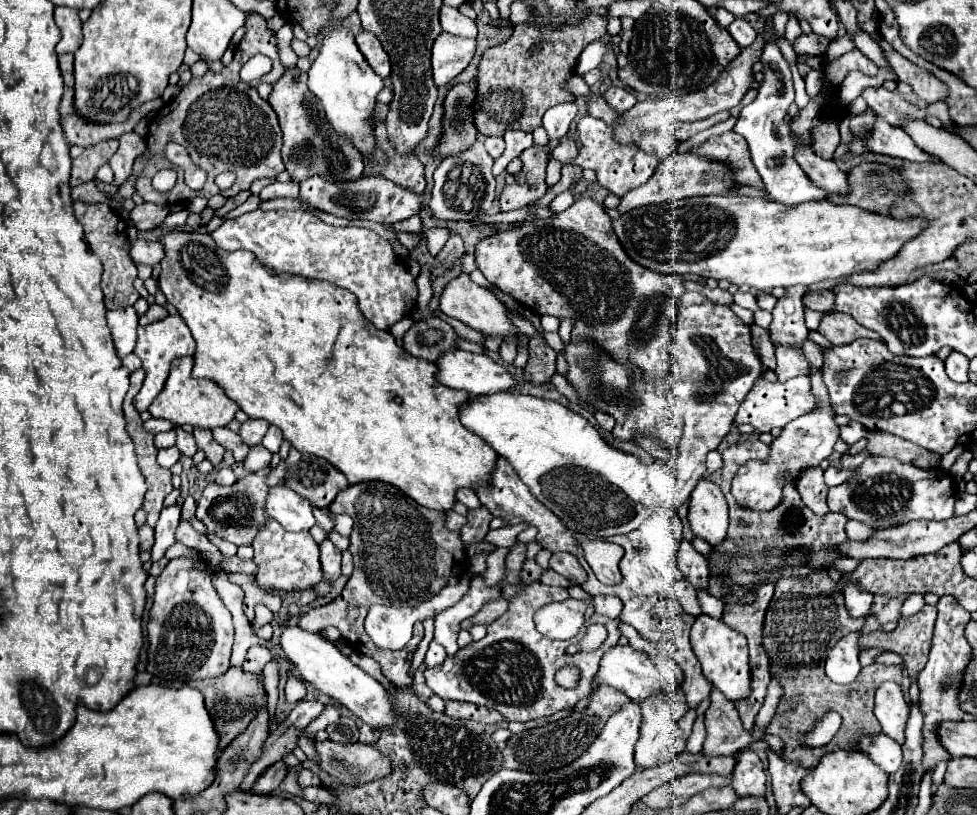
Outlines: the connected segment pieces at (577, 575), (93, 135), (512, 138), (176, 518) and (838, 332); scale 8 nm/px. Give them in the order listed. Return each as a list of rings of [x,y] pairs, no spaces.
[[[556,552],[550,558],[550,568],[556,570],[558,574],[564,574],[566,578],[572,578],[576,584],[582,584],[586,580],[586,570],[580,566],[576,556],[568,552]]]
[[[60,54],[58,60],[60,60],[62,78],[64,78],[64,96],[62,96],[62,102],[60,102],[60,122],[62,122],[64,136],[70,144],[88,148],[88,146],[94,146],[102,140],[120,138],[122,134],[130,132],[134,128],[134,124],[140,118],[144,118],[148,112],[160,110],[164,106],[162,98],[146,102],[146,106],[134,110],[134,118],[130,118],[130,122],[124,122],[124,124],[118,124],[118,126],[98,126],[98,124],[84,122],[82,118],[78,118],[78,114],[74,112],[74,106],[72,106],[72,100],[74,100],[74,74],[72,74],[74,56],[72,54]]]
[[[506,130],[504,134],[506,140],[506,150],[504,154],[494,162],[494,174],[502,174],[508,166],[510,160],[514,160],[516,156],[520,156],[526,148],[530,148],[532,144],[532,134],[530,132],[522,132],[522,130]]]
[[[174,504],[170,508],[164,508],[162,514],[160,514],[160,520],[154,528],[156,542],[152,546],[152,562],[160,560],[164,556],[164,552],[176,542],[174,534],[176,534],[178,524],[180,524],[180,506]]]
[[[842,312],[824,314],[820,320],[820,326],[818,326],[818,332],[822,336],[826,336],[834,346],[844,346],[844,344],[850,344],[858,338],[878,340],[878,334],[858,326],[854,322],[854,318],[850,318],[850,314],[842,314]]]

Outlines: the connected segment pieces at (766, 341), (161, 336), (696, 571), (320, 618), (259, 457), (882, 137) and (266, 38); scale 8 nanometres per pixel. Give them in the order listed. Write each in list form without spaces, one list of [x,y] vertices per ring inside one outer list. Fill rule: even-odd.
[[[752,326],[752,344],[754,344],[754,350],[756,350],[756,354],[760,356],[760,360],[764,362],[764,366],[766,368],[770,368],[770,370],[774,370],[774,366],[776,366],[776,358],[774,358],[774,346],[772,346],[772,342],[770,342],[770,336],[766,334],[766,330],[764,328],[760,328],[760,326]]]
[[[178,314],[166,316],[164,320],[158,320],[158,322],[152,322],[148,326],[138,328],[138,344],[134,348],[134,354],[142,360],[142,368],[146,370],[144,386],[134,398],[134,406],[138,412],[144,412],[154,402],[154,398],[160,394],[160,390],[164,388],[164,382],[168,378],[168,372],[170,372],[170,362],[174,358],[180,358],[180,356],[192,356],[194,350],[196,350],[196,342],[192,338],[190,330],[184,326],[184,320]]]
[[[688,540],[680,542],[678,550],[678,568],[680,572],[690,580],[694,588],[706,590],[706,578],[708,578],[708,562],[706,558],[694,550],[694,546]]]
[[[360,482],[346,486],[330,504],[330,512],[344,512],[354,520],[348,548],[354,556],[354,572],[344,592],[336,600],[326,606],[312,608],[300,616],[298,624],[308,632],[320,632],[328,626],[336,626],[342,632],[344,640],[380,664],[382,674],[390,682],[398,686],[410,686],[412,678],[408,670],[414,650],[424,636],[424,628],[416,626],[412,640],[402,650],[380,650],[364,632],[362,624],[366,612],[372,604],[416,606],[416,602],[422,602],[436,594],[450,576],[462,574],[464,570],[466,550],[462,546],[462,540],[456,532],[450,532],[446,528],[444,512],[420,506],[396,486],[382,482]]]
[[[258,444],[258,446],[250,448],[250,452],[248,452],[248,456],[244,458],[242,464],[244,464],[244,470],[254,472],[254,470],[266,468],[270,464],[270,460],[272,460],[272,452],[266,450],[262,444]]]
[[[880,114],[874,116],[874,128],[868,134],[864,134],[864,144],[872,148],[872,152],[904,158],[910,162],[934,160],[930,154],[922,152],[902,128],[888,124]]]
[[[248,14],[246,18],[246,34],[240,40],[240,44],[234,50],[234,58],[228,66],[224,66],[222,72],[212,72],[208,70],[204,76],[200,78],[192,78],[182,90],[180,94],[170,100],[166,104],[166,108],[162,108],[156,118],[150,124],[146,142],[148,142],[148,150],[156,152],[150,160],[148,166],[144,168],[144,172],[138,176],[136,182],[136,192],[144,198],[144,202],[152,202],[152,204],[160,204],[160,206],[170,206],[178,200],[192,200],[192,196],[204,196],[204,198],[212,198],[214,194],[222,194],[224,198],[234,198],[238,192],[242,190],[250,190],[252,182],[258,178],[274,178],[284,170],[282,158],[280,158],[280,148],[282,148],[282,130],[278,124],[278,116],[272,110],[272,106],[262,100],[256,92],[256,86],[242,82],[238,76],[238,70],[244,66],[244,62],[248,62],[254,54],[266,54],[270,60],[278,60],[278,46],[276,46],[276,32],[272,32],[268,28],[268,22],[264,16],[260,14]],[[168,142],[176,142],[182,144],[190,158],[194,162],[198,162],[198,166],[202,166],[204,170],[208,170],[208,180],[206,186],[200,192],[188,194],[188,188],[184,188],[184,170],[180,166],[170,164],[164,158],[164,148]],[[162,164],[162,168],[176,168],[178,172],[178,182],[176,186],[166,194],[156,192],[152,188],[152,176],[158,170],[158,166]],[[226,170],[234,170],[236,174],[236,182],[232,188],[228,190],[220,190],[214,184],[214,178],[220,172]]]

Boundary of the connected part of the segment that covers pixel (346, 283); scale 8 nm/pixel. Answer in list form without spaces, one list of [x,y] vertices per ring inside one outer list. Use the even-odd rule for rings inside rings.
[[[258,208],[226,220],[212,232],[212,238],[228,252],[236,248],[254,252],[274,274],[288,272],[314,280],[328,280],[354,292],[362,314],[378,330],[390,330],[398,320],[414,310],[418,300],[416,276],[398,262],[390,242],[368,228],[328,226],[318,216],[304,210],[264,212]]]

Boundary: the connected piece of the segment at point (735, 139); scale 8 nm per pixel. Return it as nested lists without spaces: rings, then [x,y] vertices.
[[[724,132],[720,136],[708,138],[702,146],[694,148],[692,152],[710,158],[726,162],[734,170],[734,178],[738,178],[740,184],[748,184],[754,188],[764,188],[762,180],[758,178],[758,172],[754,170],[754,164],[750,162],[750,152],[746,150],[746,140],[736,132]]]

